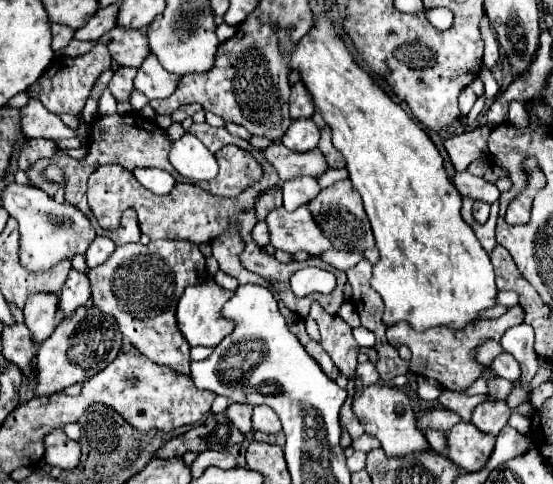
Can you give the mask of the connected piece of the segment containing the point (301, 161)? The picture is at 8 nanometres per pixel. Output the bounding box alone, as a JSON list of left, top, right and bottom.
[262,144,328,180]

